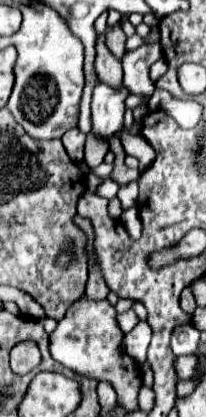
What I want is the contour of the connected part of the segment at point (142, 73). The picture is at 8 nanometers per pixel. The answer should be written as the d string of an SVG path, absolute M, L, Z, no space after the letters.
M143 44L133 52L127 52L123 56L123 84L129 86L131 94L143 94L151 96L155 92L155 84L149 80L149 68L153 62L161 58L161 46L159 44Z

